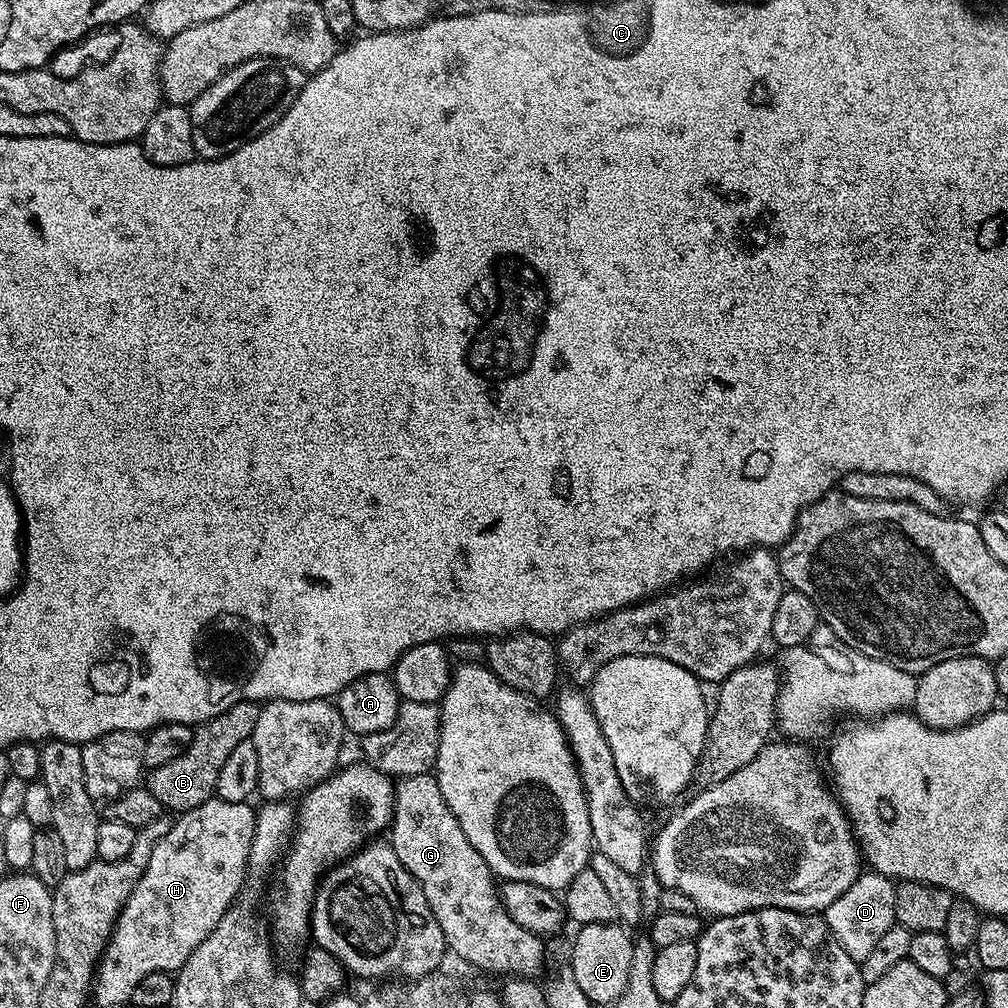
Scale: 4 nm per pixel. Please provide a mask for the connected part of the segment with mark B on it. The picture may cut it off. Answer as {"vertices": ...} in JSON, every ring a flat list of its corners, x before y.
{"vertices":[[239,700,230,706,230,710,222,710,222,714,195,725,190,746,186,746,178,758,147,773,146,786,150,794,154,794,154,798,158,798,158,802,162,802,165,810,172,814,189,812,213,799,218,773,222,771,231,752,242,742,252,739,254,726,258,726,260,709,261,705,257,701]]}

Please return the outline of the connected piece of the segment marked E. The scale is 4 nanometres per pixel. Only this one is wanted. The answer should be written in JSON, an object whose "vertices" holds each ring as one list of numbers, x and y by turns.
{"vertices":[[594,922,581,924,575,929,576,937,572,940,572,965,570,971,578,990,594,1006,605,1006,614,1002,627,987,631,966,633,937,628,937,629,929,619,922,607,924]]}

